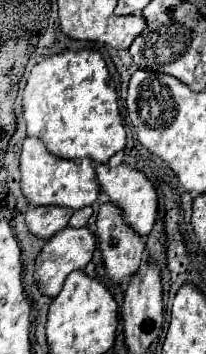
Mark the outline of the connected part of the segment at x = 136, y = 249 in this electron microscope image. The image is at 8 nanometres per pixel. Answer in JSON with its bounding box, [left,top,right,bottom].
[96,203,144,287]

